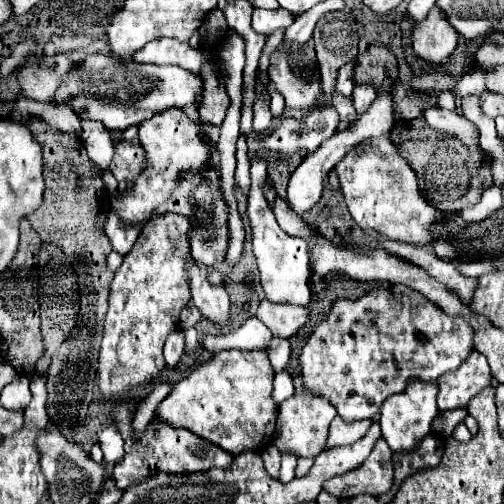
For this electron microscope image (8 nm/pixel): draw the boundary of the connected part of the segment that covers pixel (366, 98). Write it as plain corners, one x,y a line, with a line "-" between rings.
360,84
360,86
354,86
352,104
354,104
354,108
356,108
358,114
366,112
374,100
376,100
376,88
374,88
372,84

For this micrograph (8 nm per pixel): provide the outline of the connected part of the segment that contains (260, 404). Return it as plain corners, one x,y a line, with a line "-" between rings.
266,350
216,352
208,362
200,364
190,376
174,384
174,390
160,402
154,416
154,424
166,422
172,426
184,426
196,436
228,450
234,456
244,450
262,450
272,442
274,422
278,414
278,404
272,400
272,378
274,378
274,370
270,366

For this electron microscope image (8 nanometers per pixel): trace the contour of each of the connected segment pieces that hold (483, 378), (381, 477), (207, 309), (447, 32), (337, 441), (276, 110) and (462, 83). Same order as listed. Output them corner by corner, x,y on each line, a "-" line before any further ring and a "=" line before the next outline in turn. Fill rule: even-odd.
472,350
472,354
452,372
446,372
436,380
439,393
437,405
440,411
466,407
470,398
482,388
490,386
492,374
486,356
=
380,438
372,456
356,468
356,472
348,472
344,476
336,476
324,482
324,490
336,498
354,498
360,494
384,494
392,486
392,450
=
192,262
188,268
188,284
190,284
190,292
192,292
192,302
200,308
202,316
228,326
228,318
230,318
230,302
228,302
228,294
222,286
216,286
208,280
208,268
200,262
=
438,6
432,8
426,20
412,28
412,50
416,56
432,64
444,64
454,52
456,42
458,34
=
336,416
330,424
330,436
326,442
326,448
346,446
360,440
366,430
370,428
370,420
356,420
356,422
344,422
340,416
=
270,88
270,98
272,98
272,102
270,102
270,110
272,110
272,114
274,114
276,118
280,118
282,112
284,112
284,98
282,98
280,94
276,94
274,88
=
478,68
473,73
465,73
458,80
458,86
454,90
454,94
466,98
466,96
482,96
486,92
485,88
486,72
-
480,80
480,82
476,82

